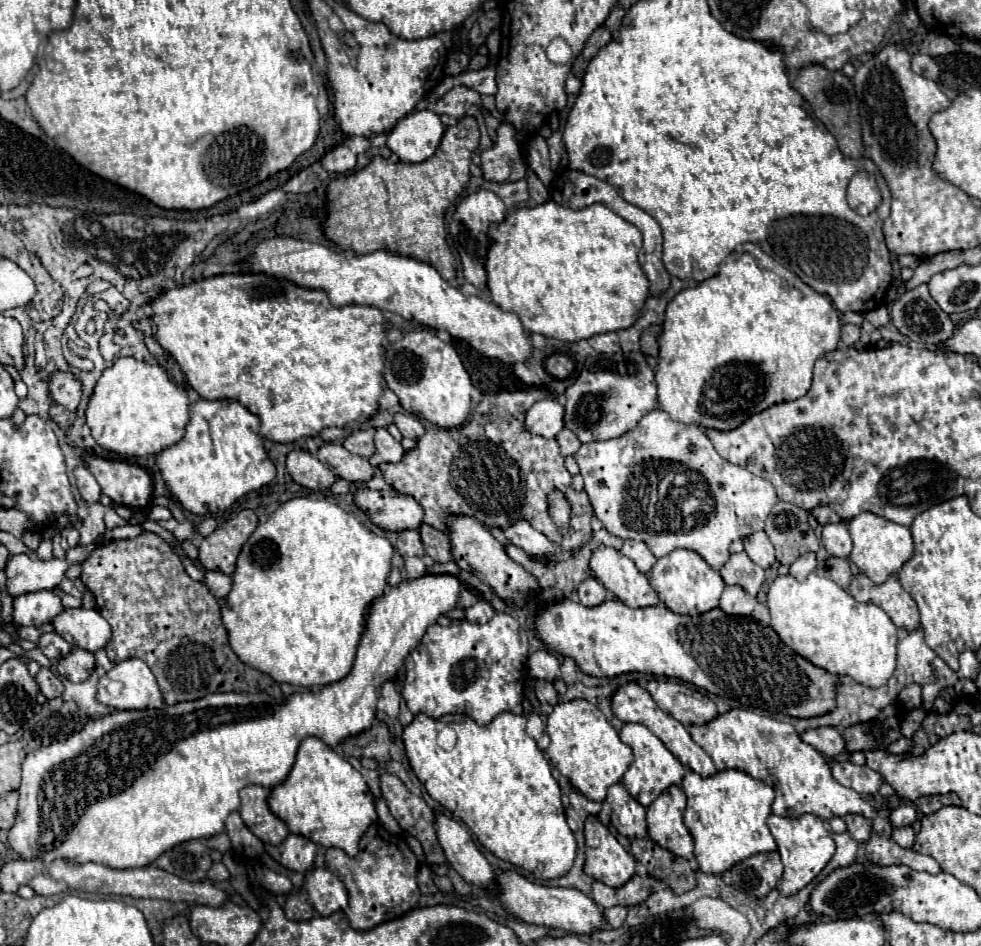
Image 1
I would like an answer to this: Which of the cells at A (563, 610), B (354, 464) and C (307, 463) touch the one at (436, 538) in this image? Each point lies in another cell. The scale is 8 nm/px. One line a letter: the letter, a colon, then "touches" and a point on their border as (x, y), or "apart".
A: apart
B: apart
C: apart

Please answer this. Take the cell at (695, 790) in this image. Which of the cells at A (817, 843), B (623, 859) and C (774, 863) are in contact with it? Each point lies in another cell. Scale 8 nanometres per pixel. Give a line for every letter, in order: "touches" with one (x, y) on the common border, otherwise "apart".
A: touches (771, 831)
B: apart
C: touches (749, 856)

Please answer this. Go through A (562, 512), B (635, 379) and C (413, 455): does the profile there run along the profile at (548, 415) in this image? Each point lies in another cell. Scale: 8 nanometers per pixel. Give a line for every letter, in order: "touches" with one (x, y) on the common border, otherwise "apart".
A: apart
B: touches (564, 414)
C: touches (525, 417)

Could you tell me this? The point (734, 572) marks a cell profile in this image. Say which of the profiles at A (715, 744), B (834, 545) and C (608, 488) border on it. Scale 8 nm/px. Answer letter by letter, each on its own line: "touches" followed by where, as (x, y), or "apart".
A: apart
B: apart
C: touches (726, 562)

